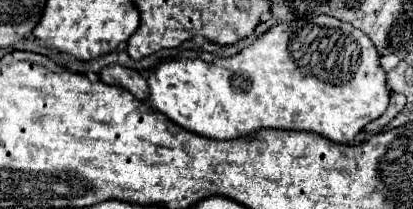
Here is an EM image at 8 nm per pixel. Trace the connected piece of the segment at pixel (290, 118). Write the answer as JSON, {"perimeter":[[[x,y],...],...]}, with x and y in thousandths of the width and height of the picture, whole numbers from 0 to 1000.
{"perimeter":[[[768,77],[768,86],[748,86],[748,96],[729,96],[729,105],[695,105],[695,115],[671,115],[661,124],[651,153],[642,153],[637,172],[627,172],[608,220],[588,230],[574,268],[564,278],[521,278],[516,258],[501,249],[482,249],[482,268],[472,287],[414,287],[414,297],[395,297],[390,316],[380,316],[361,373],[361,498],[400,545],[414,584],[433,593],[438,612],[453,612],[467,641],[511,660],[511,670],[564,670],[564,660],[584,660],[584,651],[603,651],[632,612],[671,612],[671,622],[743,622],[743,632],[763,632],[777,641],[806,679],[850,679],[879,612],[884,593],[893,593],[898,574],[908,574],[918,545],[927,545],[942,507],[942,421],[937,421],[937,354],[918,306],[918,258],[903,220],[903,201],[864,134],[855,134],[840,105],[826,105],[816,86],[801,77]]]}

